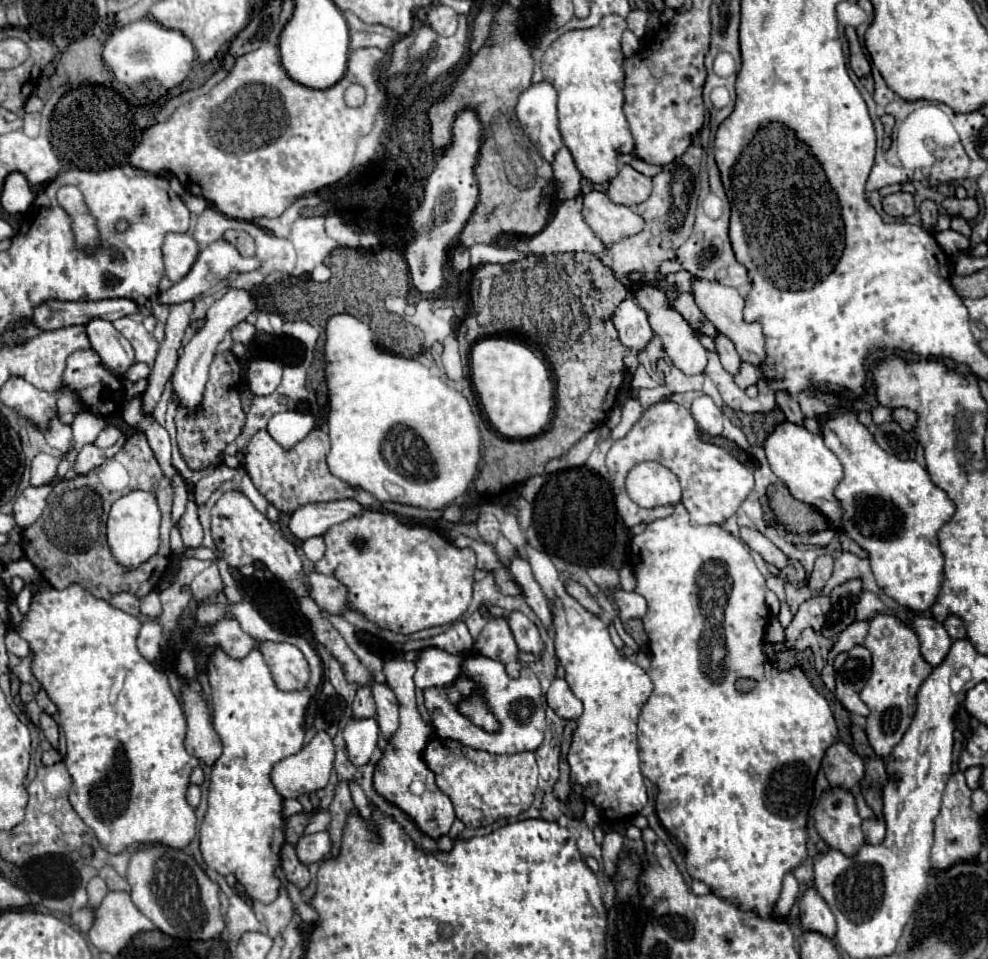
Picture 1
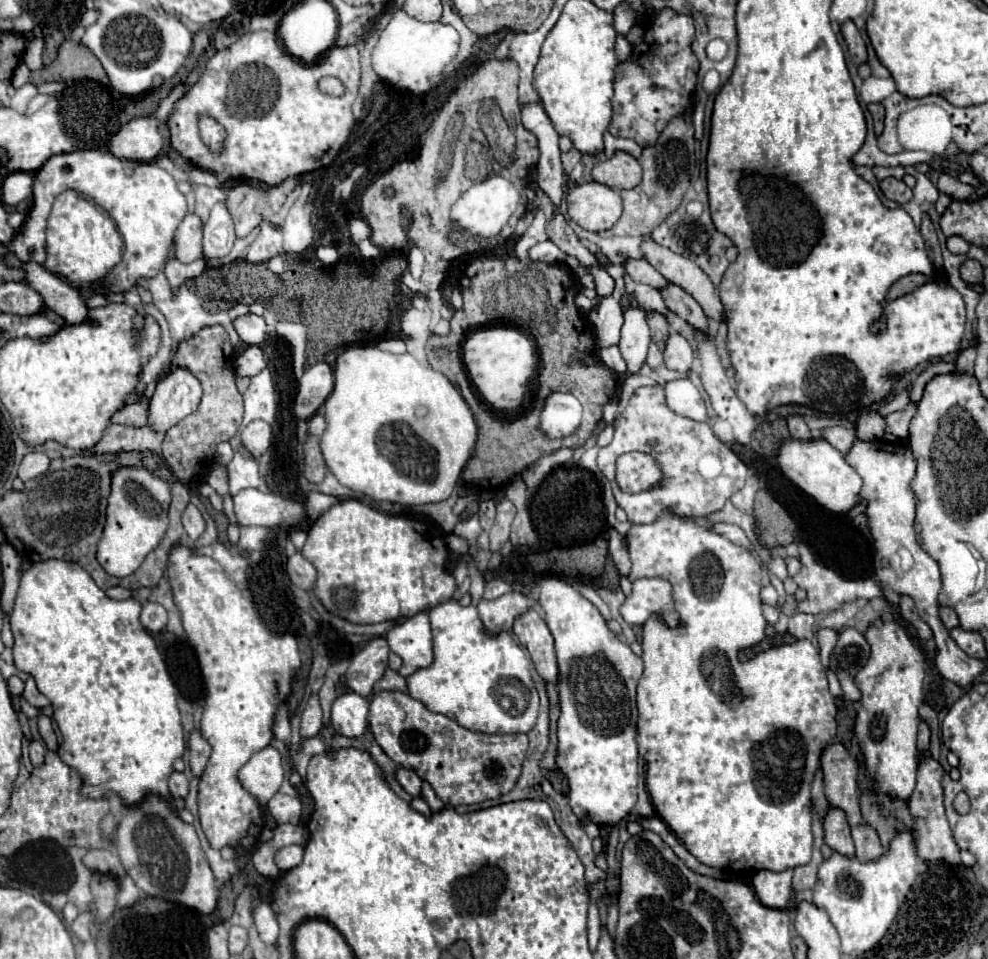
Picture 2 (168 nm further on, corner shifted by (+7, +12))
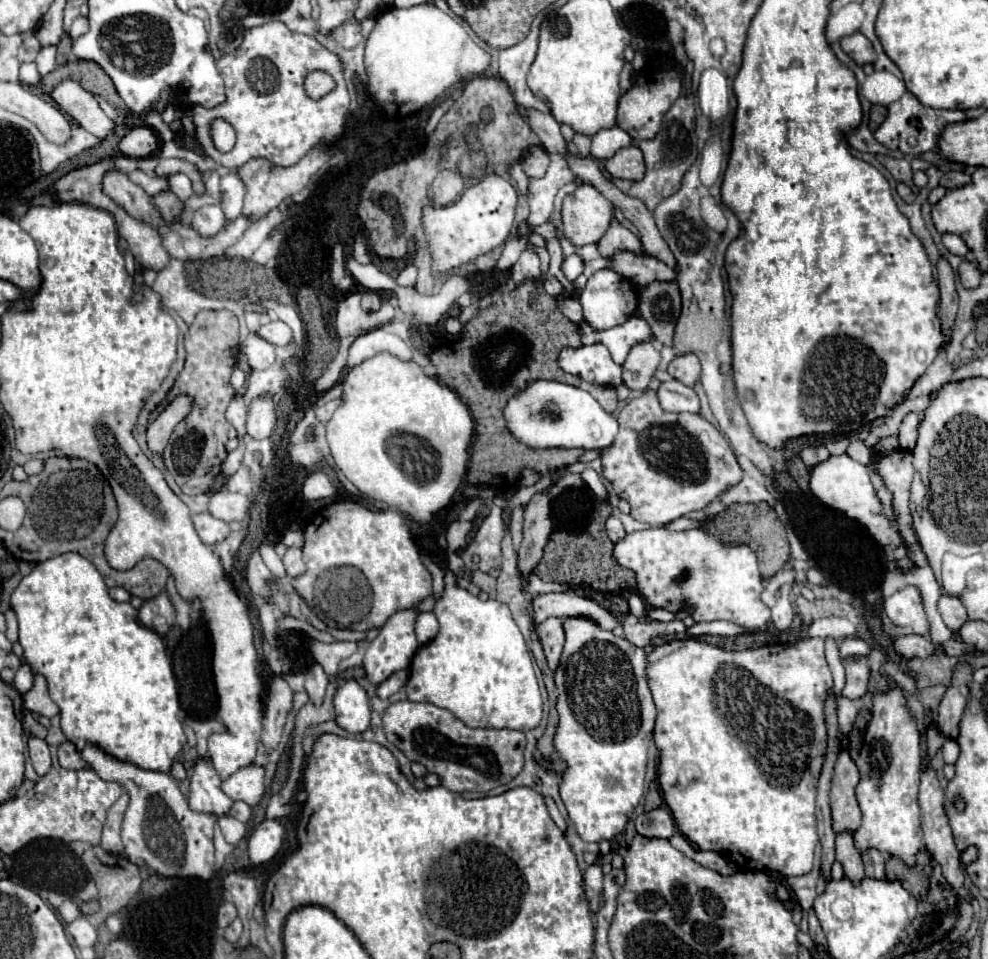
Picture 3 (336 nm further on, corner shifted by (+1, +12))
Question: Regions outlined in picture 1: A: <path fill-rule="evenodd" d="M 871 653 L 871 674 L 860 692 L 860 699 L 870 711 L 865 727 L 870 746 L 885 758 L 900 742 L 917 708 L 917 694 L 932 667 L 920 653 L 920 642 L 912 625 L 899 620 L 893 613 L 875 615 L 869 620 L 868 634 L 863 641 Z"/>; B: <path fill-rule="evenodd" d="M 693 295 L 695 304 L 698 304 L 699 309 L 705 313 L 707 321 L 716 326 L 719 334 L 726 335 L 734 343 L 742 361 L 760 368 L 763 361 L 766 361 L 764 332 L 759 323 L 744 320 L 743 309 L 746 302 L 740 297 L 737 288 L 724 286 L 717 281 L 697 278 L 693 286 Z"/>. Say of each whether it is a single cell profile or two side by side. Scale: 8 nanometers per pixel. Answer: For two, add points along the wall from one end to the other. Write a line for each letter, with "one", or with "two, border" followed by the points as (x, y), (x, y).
A: one
B: one

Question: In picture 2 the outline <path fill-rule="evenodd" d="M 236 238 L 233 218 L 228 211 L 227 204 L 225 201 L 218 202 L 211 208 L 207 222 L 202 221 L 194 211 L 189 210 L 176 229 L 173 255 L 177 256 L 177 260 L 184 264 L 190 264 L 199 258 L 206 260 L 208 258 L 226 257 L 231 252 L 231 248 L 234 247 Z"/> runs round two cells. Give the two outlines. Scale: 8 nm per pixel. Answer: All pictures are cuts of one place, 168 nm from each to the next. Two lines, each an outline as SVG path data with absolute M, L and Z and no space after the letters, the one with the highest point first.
M218 202L211 208L207 222L204 222L203 232L203 255L204 260L208 258L226 257L236 243L234 222L231 213L228 211L226 202Z
M189 210L175 232L173 255L184 264L202 258L204 221Z

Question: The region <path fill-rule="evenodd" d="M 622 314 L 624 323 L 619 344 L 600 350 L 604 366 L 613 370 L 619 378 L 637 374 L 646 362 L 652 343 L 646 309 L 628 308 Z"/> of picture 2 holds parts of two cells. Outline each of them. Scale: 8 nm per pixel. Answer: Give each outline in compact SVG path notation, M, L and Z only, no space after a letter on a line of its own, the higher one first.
M628 308L622 314L624 323L618 346L621 356L627 364L625 376L632 376L636 375L641 369L641 365L646 362L652 339L646 309Z
M612 345L600 350L601 359L604 362L604 366L613 370L617 377L623 378L627 372L627 364L625 363L623 356L618 345Z

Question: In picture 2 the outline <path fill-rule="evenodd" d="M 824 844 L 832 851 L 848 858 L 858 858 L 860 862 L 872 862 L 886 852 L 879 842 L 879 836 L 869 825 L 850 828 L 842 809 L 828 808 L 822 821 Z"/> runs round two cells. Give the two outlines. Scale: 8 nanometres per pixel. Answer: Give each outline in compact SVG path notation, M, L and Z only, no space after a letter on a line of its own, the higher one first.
M828 808L826 817L822 821L822 827L824 829L824 844L829 845L832 851L848 858L856 856L850 826L842 809Z
M860 825L850 828L851 836L856 849L856 858L860 862L872 862L886 852L879 842L879 836L869 825Z

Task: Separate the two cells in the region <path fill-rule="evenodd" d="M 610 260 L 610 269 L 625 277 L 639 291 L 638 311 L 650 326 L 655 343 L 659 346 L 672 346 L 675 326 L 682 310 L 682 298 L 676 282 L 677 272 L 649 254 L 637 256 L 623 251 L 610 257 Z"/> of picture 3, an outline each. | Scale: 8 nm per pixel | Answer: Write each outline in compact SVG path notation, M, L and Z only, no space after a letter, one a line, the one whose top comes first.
M623 251L610 257L610 269L625 277L626 281L640 291L654 281L672 283L677 281L677 272L649 254L641 256Z
M654 281L639 291L638 311L647 321L653 340L659 346L672 346L674 331L682 310L677 282Z

